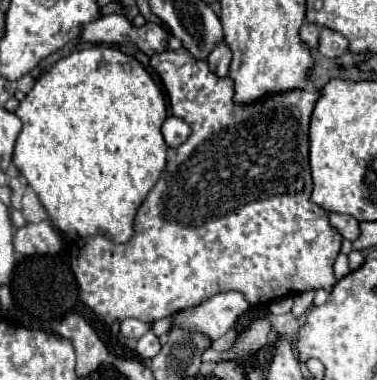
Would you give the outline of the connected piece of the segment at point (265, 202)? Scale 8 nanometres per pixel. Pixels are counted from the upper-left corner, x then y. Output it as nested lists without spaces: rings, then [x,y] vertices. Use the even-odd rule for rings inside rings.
[[[185,48],[165,50],[161,54],[151,56],[151,66],[157,70],[157,74],[161,76],[161,80],[165,84],[173,114],[177,118],[183,118],[191,126],[191,136],[181,146],[167,150],[167,166],[161,174],[159,182],[153,186],[153,190],[149,192],[149,196],[141,204],[137,218],[135,218],[135,236],[127,244],[113,244],[111,240],[105,240],[103,236],[95,236],[95,238],[87,238],[85,242],[77,242],[73,246],[71,270],[73,270],[75,280],[79,284],[79,296],[85,302],[85,306],[89,306],[107,324],[111,324],[117,318],[119,320],[143,318],[143,322],[151,324],[151,322],[165,318],[165,316],[171,316],[171,314],[175,314],[183,308],[195,308],[203,300],[209,300],[211,296],[215,296],[219,292],[227,292],[227,290],[243,292],[251,306],[273,302],[273,300],[285,298],[285,296],[295,296],[295,294],[311,290],[311,288],[323,288],[323,290],[329,292],[337,282],[335,276],[333,276],[333,262],[335,262],[335,258],[341,250],[343,236],[331,226],[329,212],[325,212],[323,208],[319,208],[317,204],[313,204],[309,200],[311,186],[313,186],[311,184],[311,168],[309,168],[309,120],[311,120],[311,112],[313,112],[315,102],[319,100],[321,92],[315,90],[315,88],[269,92],[267,96],[259,98],[257,102],[237,104],[233,100],[233,94],[235,94],[233,80],[229,76],[225,76],[225,78],[215,76],[215,72],[209,70],[207,60],[195,60],[191,56],[191,52],[187,52]]]

